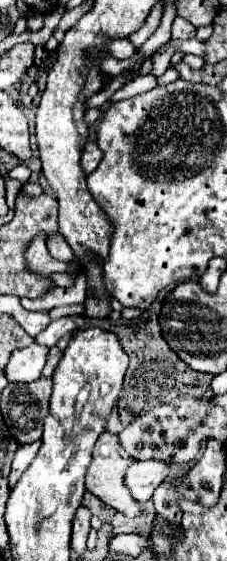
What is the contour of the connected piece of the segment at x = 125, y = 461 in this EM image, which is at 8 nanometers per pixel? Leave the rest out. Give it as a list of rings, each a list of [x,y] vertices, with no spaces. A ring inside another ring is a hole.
[[[104,431],[94,445],[92,473],[86,473],[86,489],[106,505],[126,513],[128,517],[136,517],[142,513],[142,509],[122,481],[124,469],[130,465],[130,461],[132,457],[126,453],[126,449],[122,449],[122,445],[118,445],[118,435]]]

